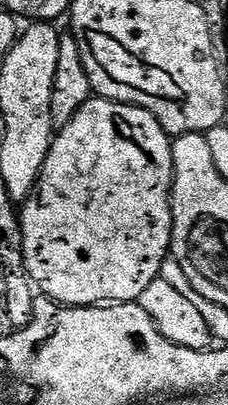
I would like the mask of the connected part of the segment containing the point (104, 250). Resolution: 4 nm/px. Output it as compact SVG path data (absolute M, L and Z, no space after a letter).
M93 97L69 121L69 125L58 128L51 140L49 157L45 157L45 165L41 169L35 190L22 204L23 211L19 215L19 230L23 232L23 264L27 266L27 274L34 286L43 290L42 294L52 303L64 307L98 307L116 303L133 303L139 300L145 289L163 274L163 261L171 250L171 184L175 181L173 165L173 139L166 129L145 109L135 107L131 103L115 103L112 99Z

